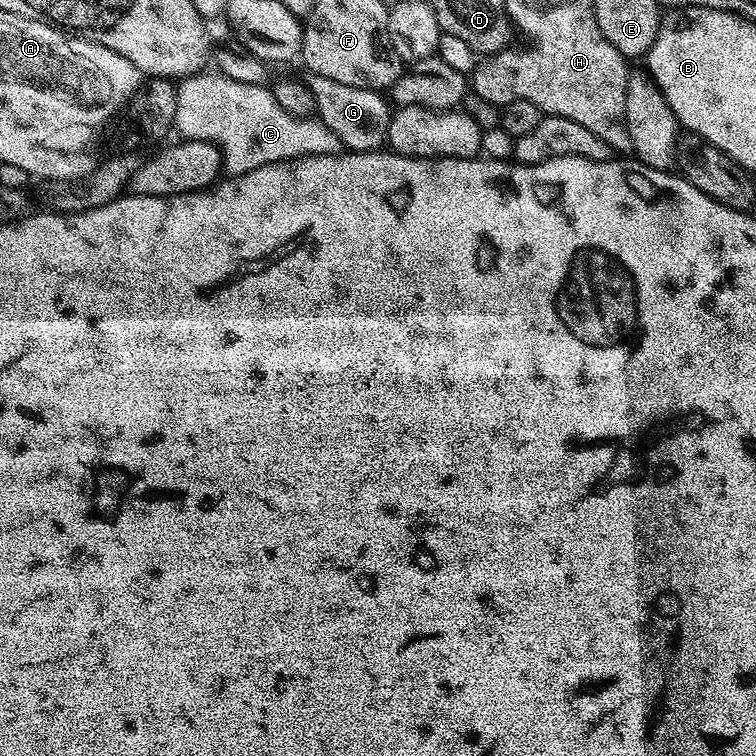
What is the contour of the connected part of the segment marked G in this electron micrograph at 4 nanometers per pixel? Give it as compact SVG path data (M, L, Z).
M312 76L310 87L316 96L316 116L327 128L332 130L340 139L341 145L349 152L375 152L385 147L388 138L388 123L392 117L389 101L383 100L379 91L371 88L359 88L358 86L346 86L342 82L334 82L334 78L322 78Z

